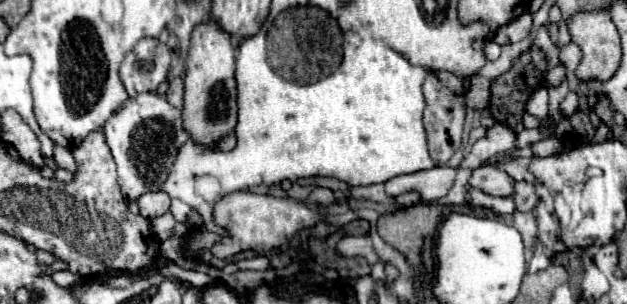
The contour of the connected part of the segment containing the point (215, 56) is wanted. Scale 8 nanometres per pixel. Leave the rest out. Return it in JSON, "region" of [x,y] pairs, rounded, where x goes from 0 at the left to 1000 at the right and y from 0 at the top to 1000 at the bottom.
{"region":[[[329,69],[309,89],[303,161],[297,188],[297,247],[293,247],[293,418],[313,470],[341,477],[351,451],[367,438],[376,411],[376,148],[373,122],[357,102],[344,69]]]}

